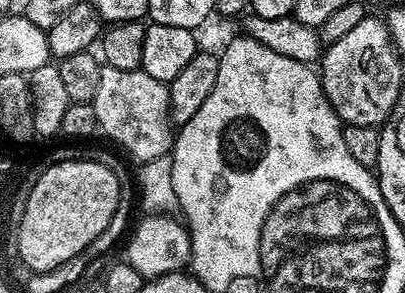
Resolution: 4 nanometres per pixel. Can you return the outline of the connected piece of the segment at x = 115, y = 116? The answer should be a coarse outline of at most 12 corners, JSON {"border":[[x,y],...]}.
{"border":[[101,71],[101,133],[139,163],[173,148],[168,86]]}

